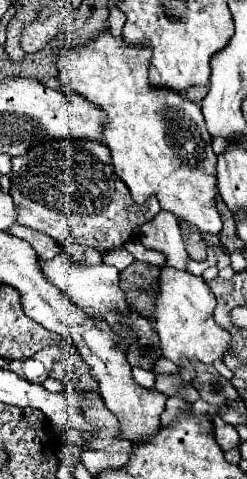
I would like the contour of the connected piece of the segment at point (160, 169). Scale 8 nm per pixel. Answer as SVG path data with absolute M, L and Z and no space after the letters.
M109 29L101 31L95 39L83 45L75 45L69 49L63 47L57 55L57 69L63 91L71 95L81 95L89 103L105 111L105 145L111 151L115 173L129 187L133 201L145 203L151 195L155 195L161 209L171 211L177 219L197 225L199 231L217 233L221 229L221 217L215 209L217 155L211 149L211 135L205 127L201 107L183 99L183 95L173 89L151 87L147 77L147 65L149 49L145 45L131 45L123 37L113 37Z

